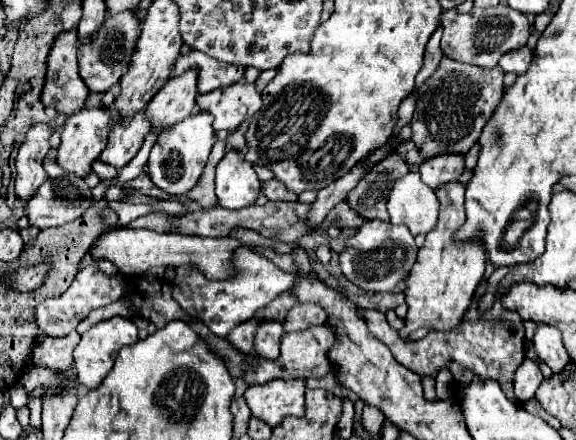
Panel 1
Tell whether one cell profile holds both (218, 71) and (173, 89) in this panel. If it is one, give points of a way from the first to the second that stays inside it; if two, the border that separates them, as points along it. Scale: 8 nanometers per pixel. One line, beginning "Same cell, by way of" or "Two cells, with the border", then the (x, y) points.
Two cells, with the border (171, 77), (184, 74), (184, 72), (188, 71), (188, 68), (198, 68), (199, 74), (197, 87), (199, 90), (199, 94)

